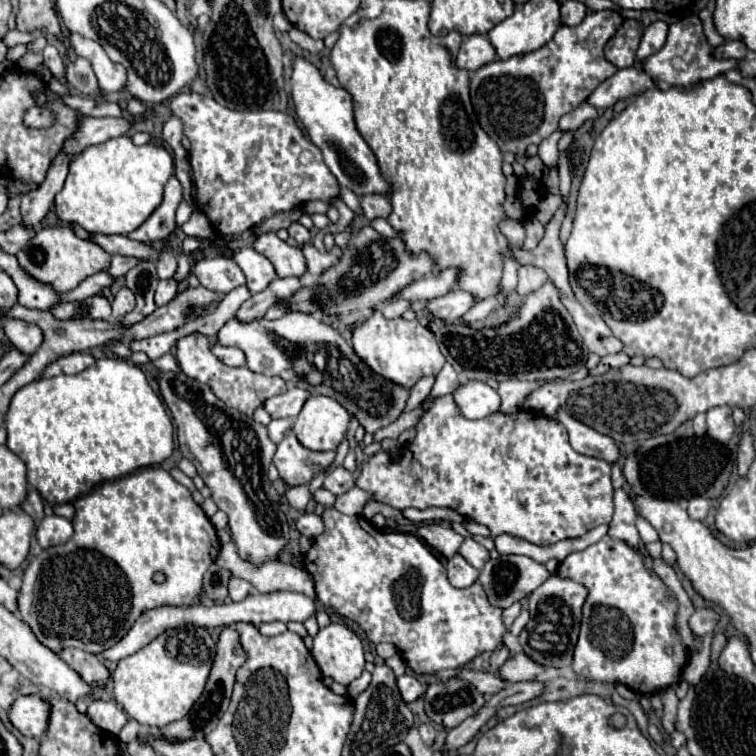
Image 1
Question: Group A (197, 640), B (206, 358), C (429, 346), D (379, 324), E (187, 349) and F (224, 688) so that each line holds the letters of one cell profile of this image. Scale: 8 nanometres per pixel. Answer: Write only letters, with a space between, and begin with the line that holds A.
A
B E
C D
F

